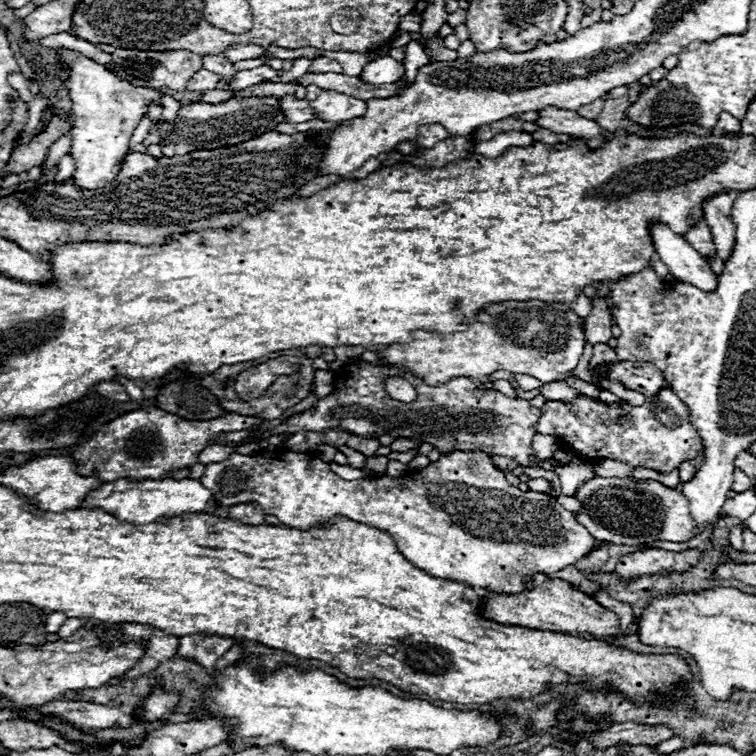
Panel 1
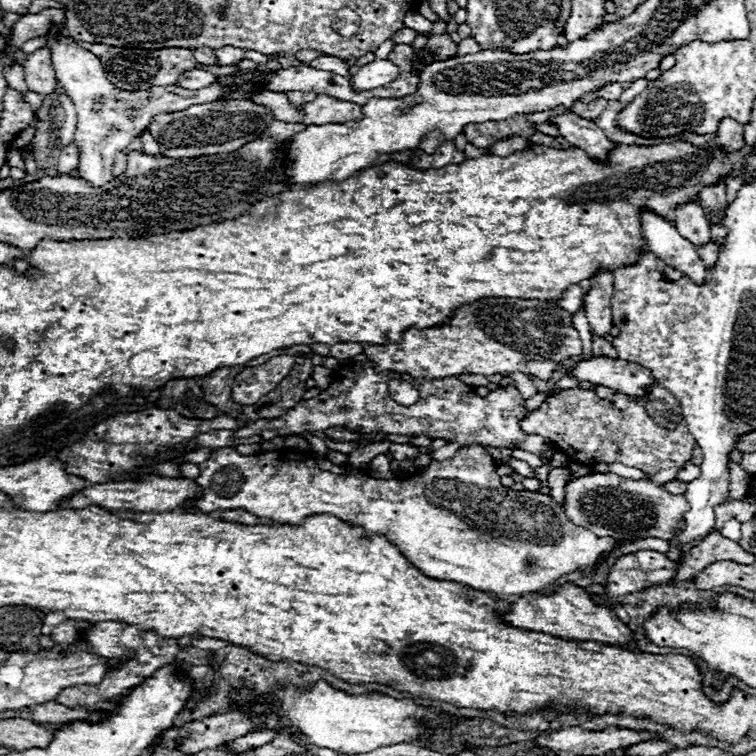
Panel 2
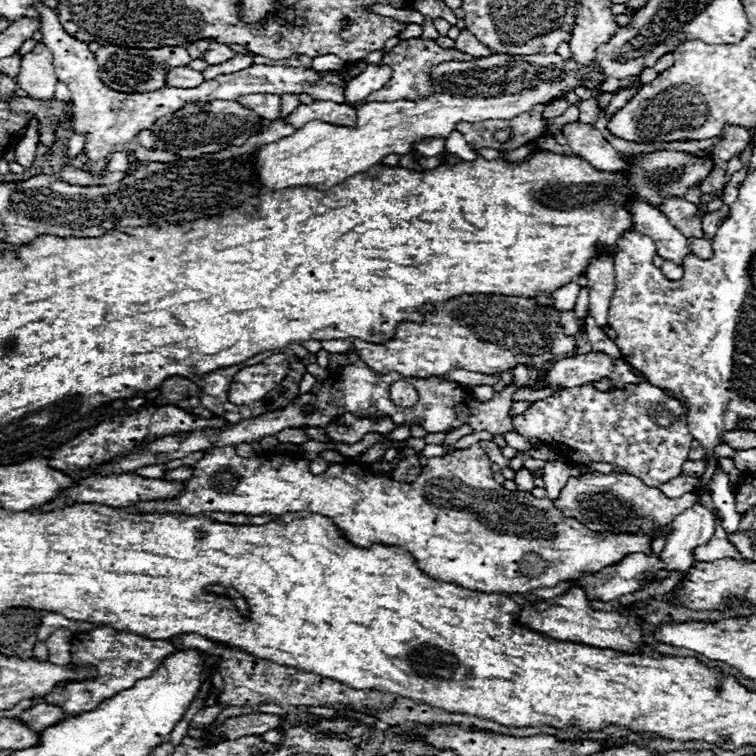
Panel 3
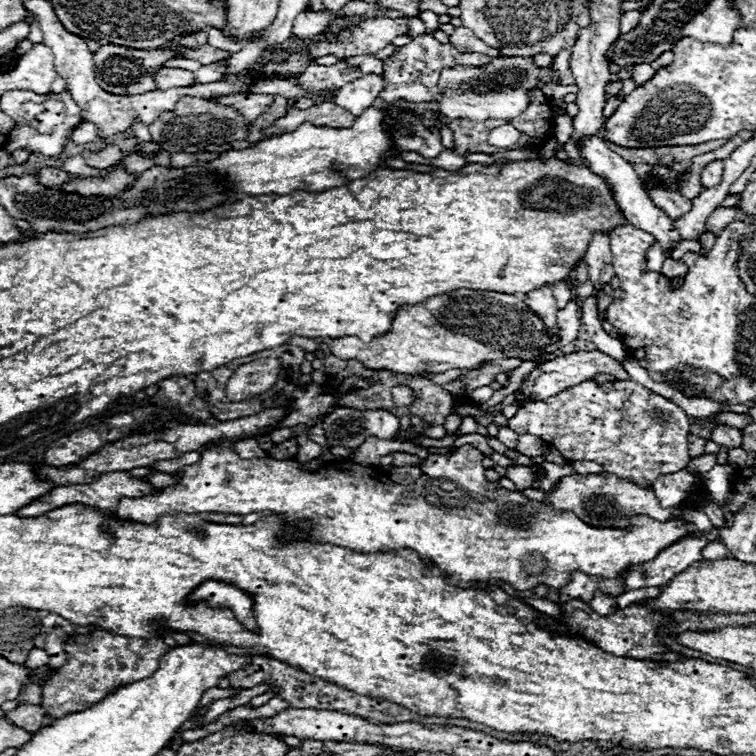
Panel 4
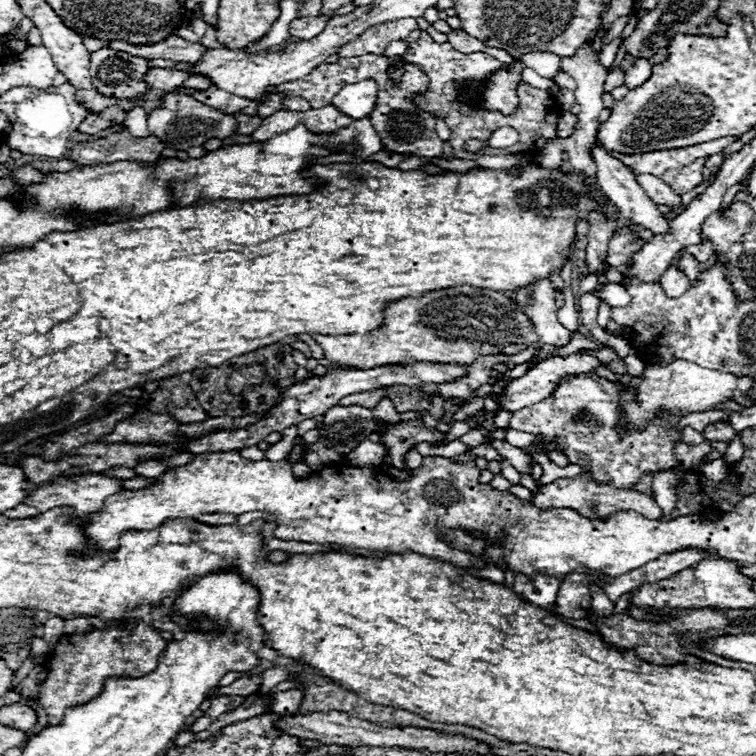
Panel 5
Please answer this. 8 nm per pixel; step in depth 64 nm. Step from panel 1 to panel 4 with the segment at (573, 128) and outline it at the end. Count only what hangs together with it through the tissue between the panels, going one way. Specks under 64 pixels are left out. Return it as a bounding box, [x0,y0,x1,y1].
[580,136,680,248]

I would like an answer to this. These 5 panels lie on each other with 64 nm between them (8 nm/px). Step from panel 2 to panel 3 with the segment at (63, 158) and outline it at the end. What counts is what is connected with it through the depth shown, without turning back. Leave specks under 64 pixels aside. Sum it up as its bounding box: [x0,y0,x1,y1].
[66,132,86,160]

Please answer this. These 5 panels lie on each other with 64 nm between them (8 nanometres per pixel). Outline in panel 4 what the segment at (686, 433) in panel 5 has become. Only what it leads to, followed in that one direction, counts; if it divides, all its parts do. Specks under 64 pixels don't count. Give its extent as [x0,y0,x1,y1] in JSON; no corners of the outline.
[688,432,706,458]

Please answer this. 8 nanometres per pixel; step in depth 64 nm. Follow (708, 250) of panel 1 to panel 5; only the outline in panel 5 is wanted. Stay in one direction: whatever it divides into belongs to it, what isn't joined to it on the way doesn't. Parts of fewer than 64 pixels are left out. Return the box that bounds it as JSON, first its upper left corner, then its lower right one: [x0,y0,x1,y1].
[636,174,680,208]

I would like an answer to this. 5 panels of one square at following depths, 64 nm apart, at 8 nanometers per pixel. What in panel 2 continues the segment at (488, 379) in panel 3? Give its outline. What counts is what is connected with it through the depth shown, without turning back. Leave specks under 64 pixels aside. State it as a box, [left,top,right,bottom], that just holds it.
[456,373,490,387]

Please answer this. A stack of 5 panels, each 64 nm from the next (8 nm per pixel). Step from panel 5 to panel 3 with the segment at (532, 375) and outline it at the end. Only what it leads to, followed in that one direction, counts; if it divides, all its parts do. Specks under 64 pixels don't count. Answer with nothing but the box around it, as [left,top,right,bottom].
[544,352,642,390]

